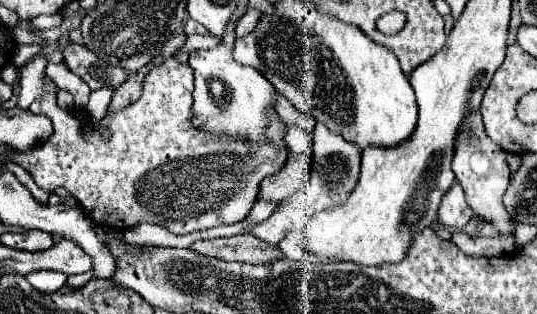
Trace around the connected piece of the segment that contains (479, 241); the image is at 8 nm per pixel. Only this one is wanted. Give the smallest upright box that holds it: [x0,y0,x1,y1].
[452,232,514,256]

